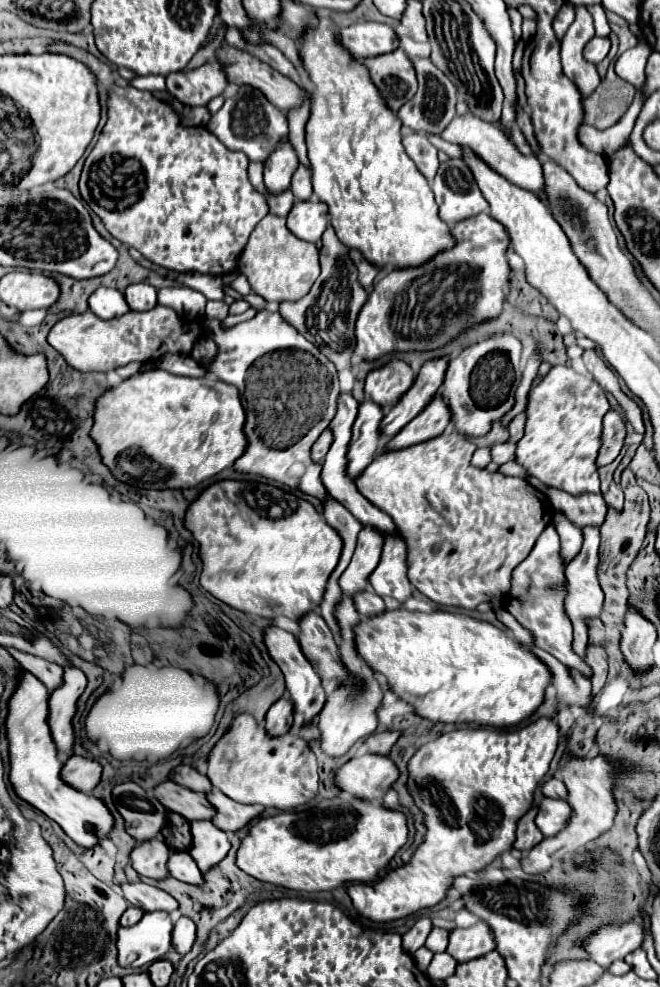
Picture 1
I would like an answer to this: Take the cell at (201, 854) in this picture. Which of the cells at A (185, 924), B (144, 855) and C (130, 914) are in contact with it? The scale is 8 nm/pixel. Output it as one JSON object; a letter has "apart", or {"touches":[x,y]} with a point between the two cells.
{"A":"apart","B":"apart","C":"apart"}

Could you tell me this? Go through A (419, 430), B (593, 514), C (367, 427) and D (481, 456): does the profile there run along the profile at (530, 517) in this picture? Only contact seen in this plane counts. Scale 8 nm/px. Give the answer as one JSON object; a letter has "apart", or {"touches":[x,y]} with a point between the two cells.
{"A":{"touches":[418,443]},"B":{"touches":[549,502]},"C":{"touches":[366,466]},"D":{"touches":[475,465]}}

